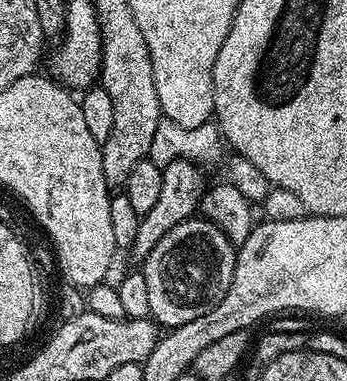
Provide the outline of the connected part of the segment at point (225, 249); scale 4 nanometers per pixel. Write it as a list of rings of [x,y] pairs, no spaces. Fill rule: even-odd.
[[[194,216],[175,224],[143,260],[151,317],[158,327],[185,325],[210,313],[227,294],[235,273],[238,247],[213,222]]]

